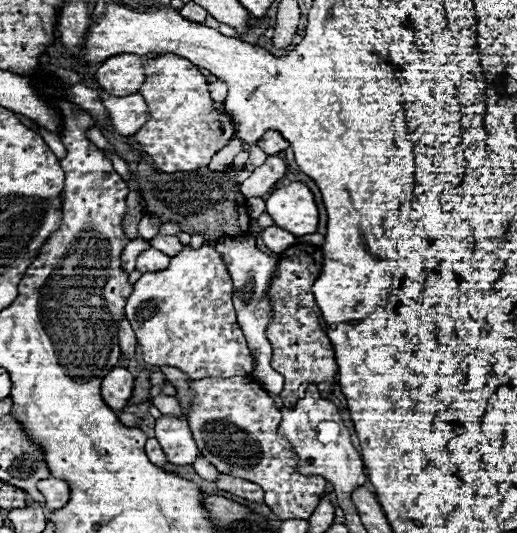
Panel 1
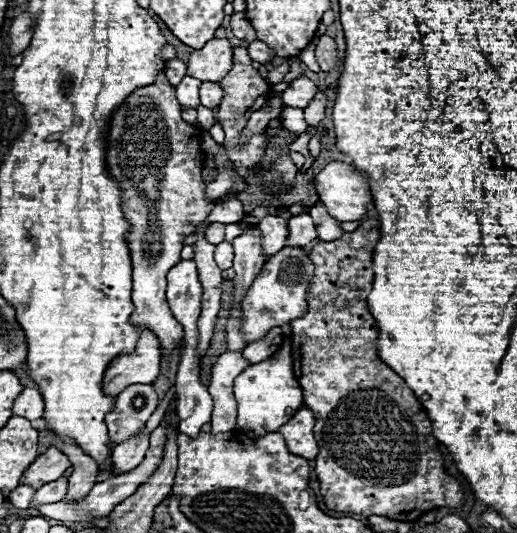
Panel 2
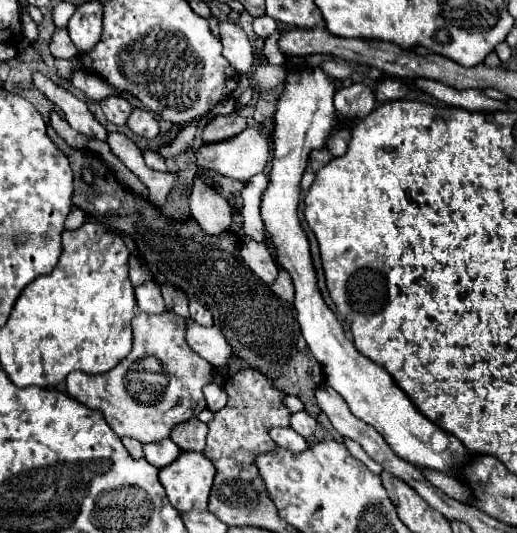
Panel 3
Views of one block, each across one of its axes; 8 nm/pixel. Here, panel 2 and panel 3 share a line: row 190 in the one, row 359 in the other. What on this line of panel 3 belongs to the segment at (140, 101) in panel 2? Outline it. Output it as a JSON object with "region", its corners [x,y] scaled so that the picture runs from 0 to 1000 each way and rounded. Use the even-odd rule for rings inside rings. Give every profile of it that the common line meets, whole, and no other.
{"region":[[[267,585],[255,600],[255,638],[259,638],[255,660],[224,690],[217,690],[205,702],[135,698],[135,705],[128,709],[132,739],[143,750],[151,750],[155,758],[162,758],[166,765],[197,773],[209,799],[232,822],[251,818],[275,833],[309,829],[309,826],[325,822],[329,807],[340,795],[379,784],[398,765],[391,728],[395,728],[395,720],[406,720],[414,709],[414,687],[371,660],[371,653],[356,638],[356,619],[360,619],[356,597],[337,585],[317,585],[317,589]]]}

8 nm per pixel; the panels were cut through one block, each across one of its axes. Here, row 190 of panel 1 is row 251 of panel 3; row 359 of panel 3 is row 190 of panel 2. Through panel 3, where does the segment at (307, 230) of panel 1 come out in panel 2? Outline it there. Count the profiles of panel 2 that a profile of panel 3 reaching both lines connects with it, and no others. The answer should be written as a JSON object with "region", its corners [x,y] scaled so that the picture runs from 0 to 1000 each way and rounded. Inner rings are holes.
{"region":[[[638,304],[607,334],[607,353],[654,417],[685,417],[708,402],[708,383],[720,379],[712,341],[700,323],[665,304]]]}

